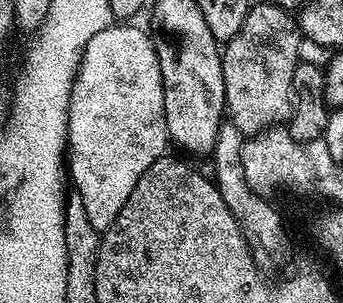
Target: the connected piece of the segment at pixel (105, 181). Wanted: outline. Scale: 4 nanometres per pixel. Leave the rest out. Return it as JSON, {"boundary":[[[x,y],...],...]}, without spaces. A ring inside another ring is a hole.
{"boundary":[[[111,25],[107,29],[103,29],[99,33],[95,33],[95,37],[91,37],[91,41],[87,41],[85,52],[81,54],[81,64],[77,70],[77,76],[73,82],[73,88],[69,94],[69,141],[67,144],[67,175],[75,186],[75,193],[83,201],[83,209],[87,209],[87,217],[91,220],[91,225],[98,233],[103,233],[115,221],[115,217],[119,217],[119,211],[126,205],[131,191],[135,187],[135,183],[139,181],[147,167],[153,161],[166,154],[167,148],[170,146],[170,137],[167,131],[167,121],[164,119],[164,85],[163,77],[160,73],[159,57],[156,55],[154,40],[151,38],[148,30],[140,31],[137,27],[129,27],[133,25]]]}

